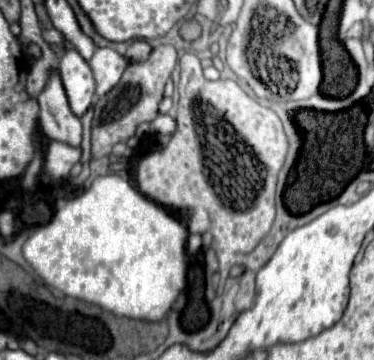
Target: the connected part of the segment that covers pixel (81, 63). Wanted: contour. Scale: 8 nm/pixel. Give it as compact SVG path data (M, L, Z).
M68 50L62 60L58 74L62 78L70 108L76 116L82 116L94 102L94 78L88 62L76 52Z

